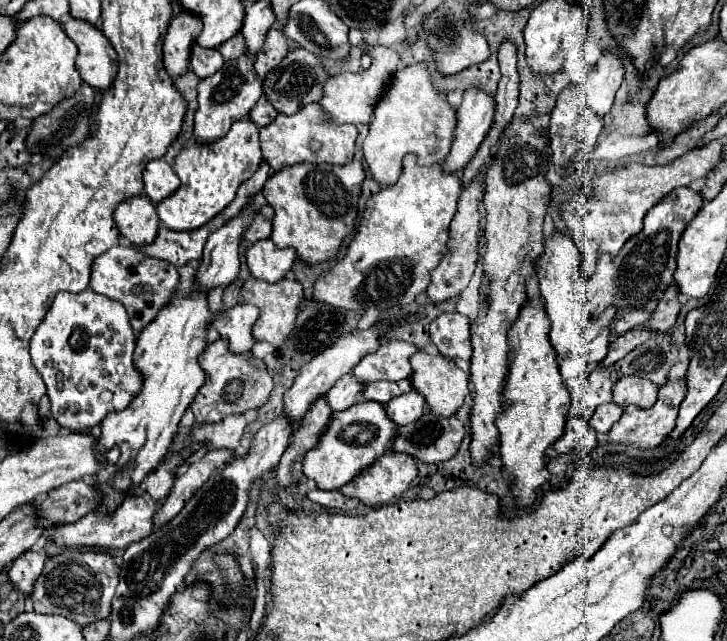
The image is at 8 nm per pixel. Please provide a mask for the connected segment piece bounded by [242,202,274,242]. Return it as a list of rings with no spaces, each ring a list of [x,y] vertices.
[[[262,202],[260,208],[256,210],[254,220],[250,222],[246,232],[242,234],[242,238],[248,240],[248,242],[258,242],[258,240],[270,238],[270,234],[272,234],[272,216],[274,216],[272,208],[268,208],[268,204]]]

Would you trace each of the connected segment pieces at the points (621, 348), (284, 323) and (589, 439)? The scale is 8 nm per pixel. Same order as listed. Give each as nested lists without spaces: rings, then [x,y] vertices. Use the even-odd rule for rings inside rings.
[[[634,328],[622,336],[612,336],[610,346],[608,346],[608,354],[598,366],[614,366],[620,358],[624,358],[628,352],[632,352],[644,340],[648,340],[648,336],[652,336],[652,332],[648,332],[646,328]]]
[[[250,278],[242,284],[242,298],[246,304],[254,304],[260,310],[260,316],[252,326],[252,336],[256,340],[266,340],[278,348],[284,342],[284,336],[288,336],[288,332],[292,332],[296,324],[298,304],[302,300],[302,284],[296,280],[288,280],[288,278],[282,278],[274,284]]]
[[[568,418],[566,432],[560,440],[554,442],[554,448],[556,452],[566,454],[572,450],[592,450],[596,444],[596,432],[584,418]]]

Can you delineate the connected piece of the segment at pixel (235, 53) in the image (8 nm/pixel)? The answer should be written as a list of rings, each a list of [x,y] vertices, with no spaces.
[[[238,32],[236,36],[232,36],[230,40],[226,40],[220,48],[220,54],[228,60],[232,60],[232,58],[238,58],[238,56],[242,56],[242,54],[246,54],[246,44],[244,44],[244,36]]]

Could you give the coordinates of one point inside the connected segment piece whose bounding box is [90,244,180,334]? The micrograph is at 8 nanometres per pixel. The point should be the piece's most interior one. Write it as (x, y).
(144, 285)

